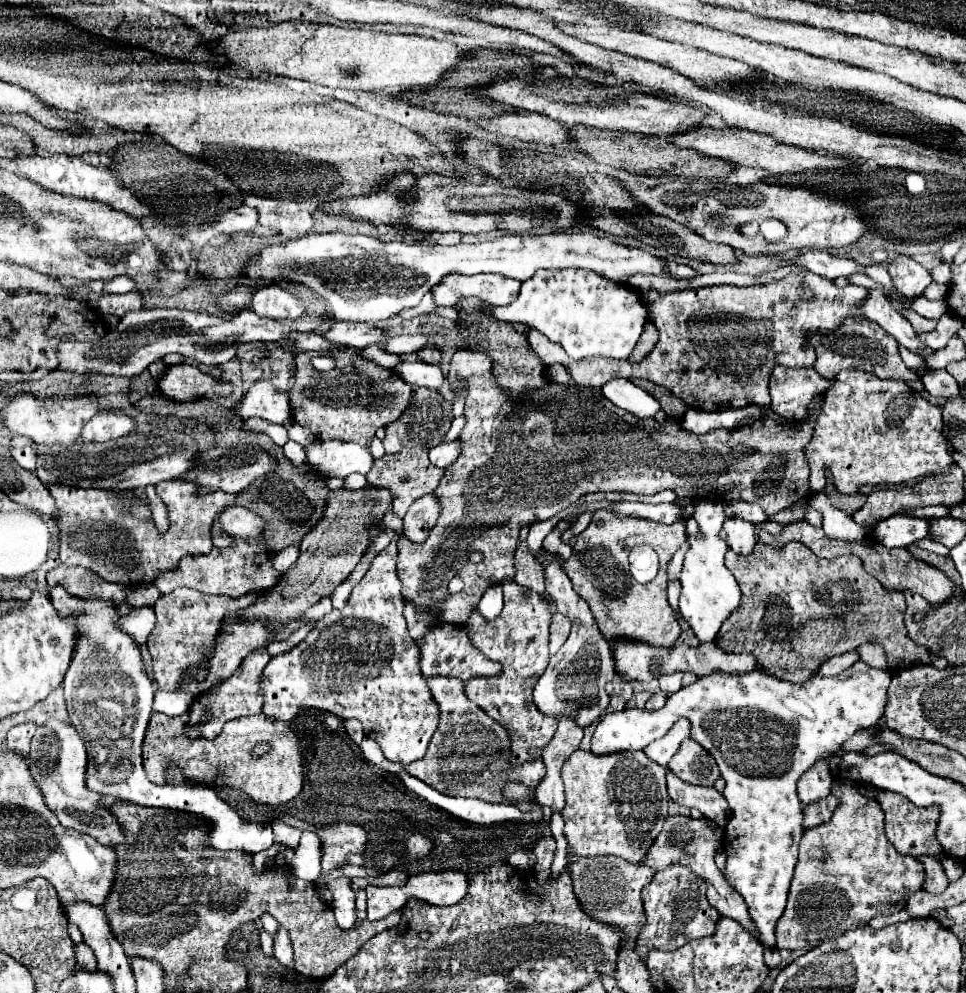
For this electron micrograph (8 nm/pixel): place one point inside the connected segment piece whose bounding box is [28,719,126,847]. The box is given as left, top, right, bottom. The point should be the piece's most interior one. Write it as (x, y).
(58, 761)

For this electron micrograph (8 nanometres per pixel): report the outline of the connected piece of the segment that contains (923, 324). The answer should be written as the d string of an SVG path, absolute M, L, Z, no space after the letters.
M908 311L906 319L912 323L912 327L914 327L916 333L928 333L928 331L932 331L938 325L936 319L926 319L926 317L922 317L922 315L914 313L914 311Z

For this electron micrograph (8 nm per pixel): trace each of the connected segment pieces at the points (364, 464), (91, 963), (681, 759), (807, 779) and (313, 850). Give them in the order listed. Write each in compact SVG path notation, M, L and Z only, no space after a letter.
M314 441L306 447L308 461L326 477L348 477L352 473L366 475L374 467L374 457L368 449L354 445L354 443L342 443L342 441Z
M74 943L74 953L76 953L76 967L84 967L84 969L96 967L96 957L86 943Z
M686 739L682 743L682 749L672 757L668 769L690 785L712 787L720 777L714 757L694 739Z
M818 759L798 781L798 797L804 805L814 803L830 793L832 773L826 759Z
M304 833L300 839L300 847L294 853L294 859L290 861L290 867L294 875L306 879L306 881L316 881L320 875L320 839L316 833Z

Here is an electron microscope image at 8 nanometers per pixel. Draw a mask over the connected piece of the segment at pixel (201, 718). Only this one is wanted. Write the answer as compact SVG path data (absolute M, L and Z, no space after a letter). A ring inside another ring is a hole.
M266 647L262 649L256 649L252 651L244 661L242 665L236 669L236 673L222 681L222 685L214 691L208 691L208 693L202 693L198 695L190 709L188 709L188 725L192 729L198 729L202 737L210 739L210 737L216 737L220 733L220 727L230 721L230 719L236 719L236 717L244 717L244 715L258 715L262 713L262 707L264 707L264 695L262 695L262 689L260 689L260 679L262 679L262 671L264 667L268 665L270 661L270 653Z

